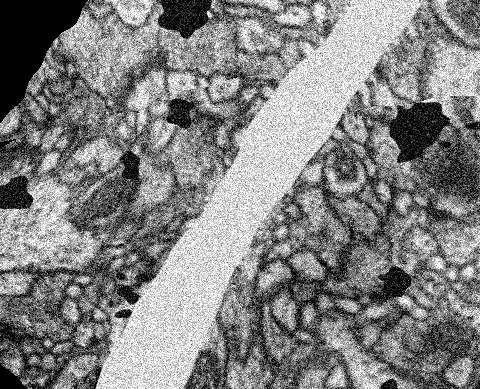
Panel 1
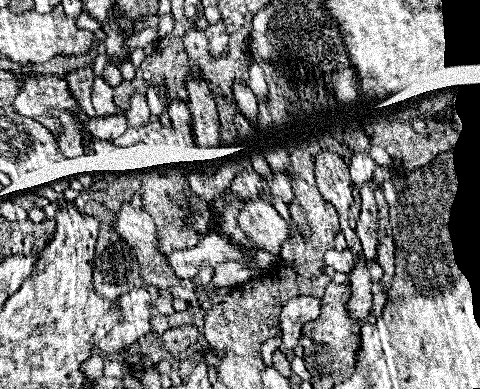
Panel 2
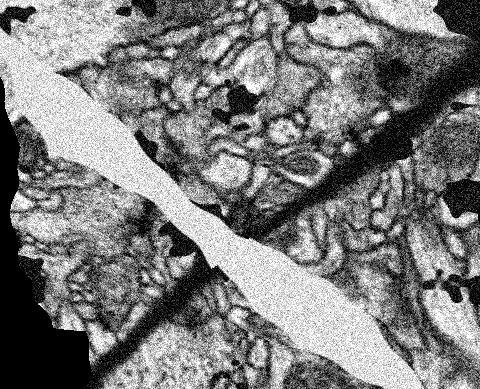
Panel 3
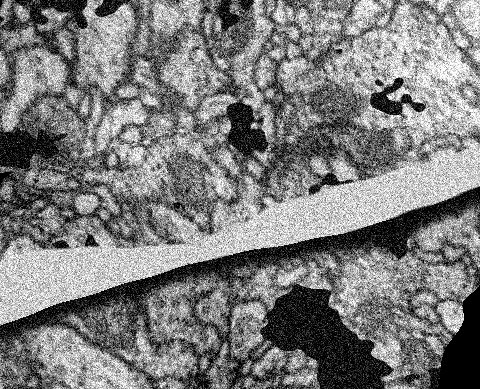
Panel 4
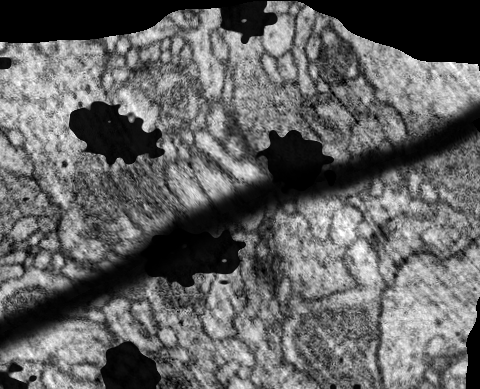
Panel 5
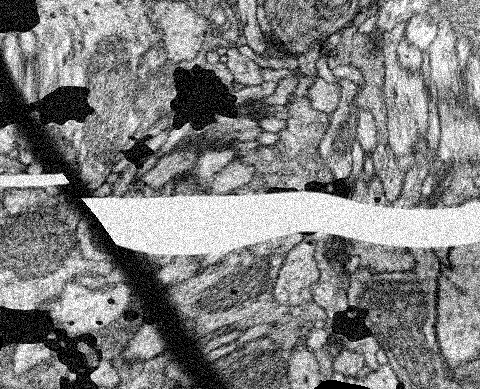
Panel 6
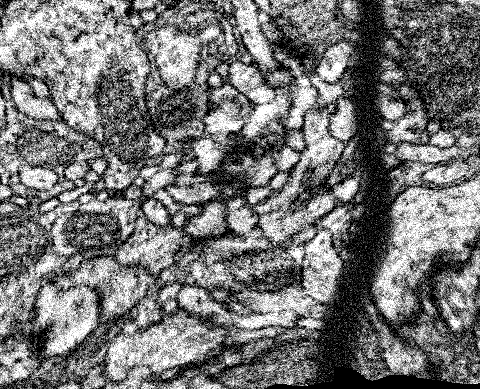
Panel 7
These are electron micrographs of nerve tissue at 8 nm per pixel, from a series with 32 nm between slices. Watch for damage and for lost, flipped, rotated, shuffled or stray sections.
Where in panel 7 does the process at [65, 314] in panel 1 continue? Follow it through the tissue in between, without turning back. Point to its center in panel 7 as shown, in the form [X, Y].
[77, 170]

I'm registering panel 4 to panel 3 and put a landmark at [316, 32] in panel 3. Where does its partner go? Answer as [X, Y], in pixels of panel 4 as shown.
[192, 356]

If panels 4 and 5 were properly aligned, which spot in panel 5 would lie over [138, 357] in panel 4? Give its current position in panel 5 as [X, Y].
[369, 299]

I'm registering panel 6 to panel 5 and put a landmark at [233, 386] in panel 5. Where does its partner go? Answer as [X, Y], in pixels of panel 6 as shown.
[309, 334]

